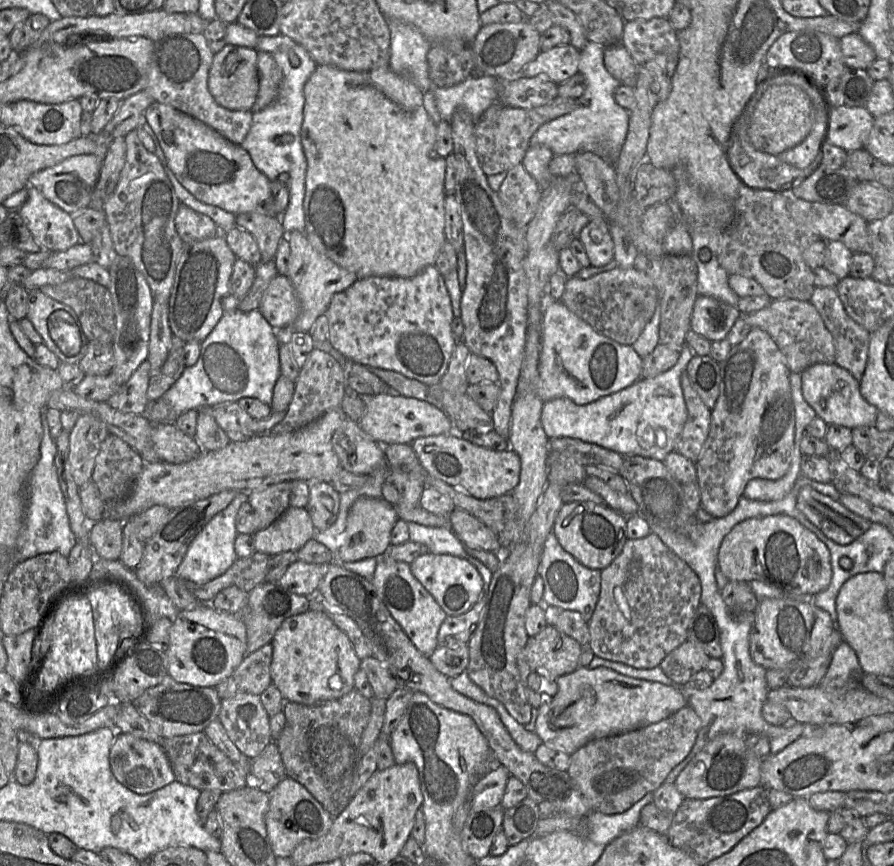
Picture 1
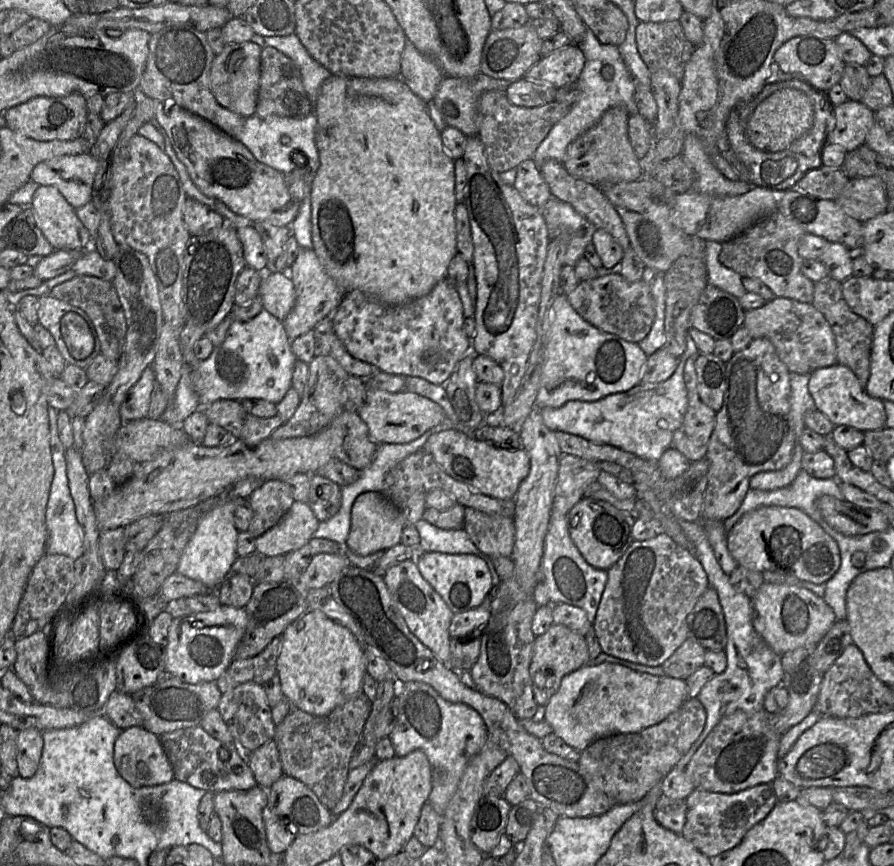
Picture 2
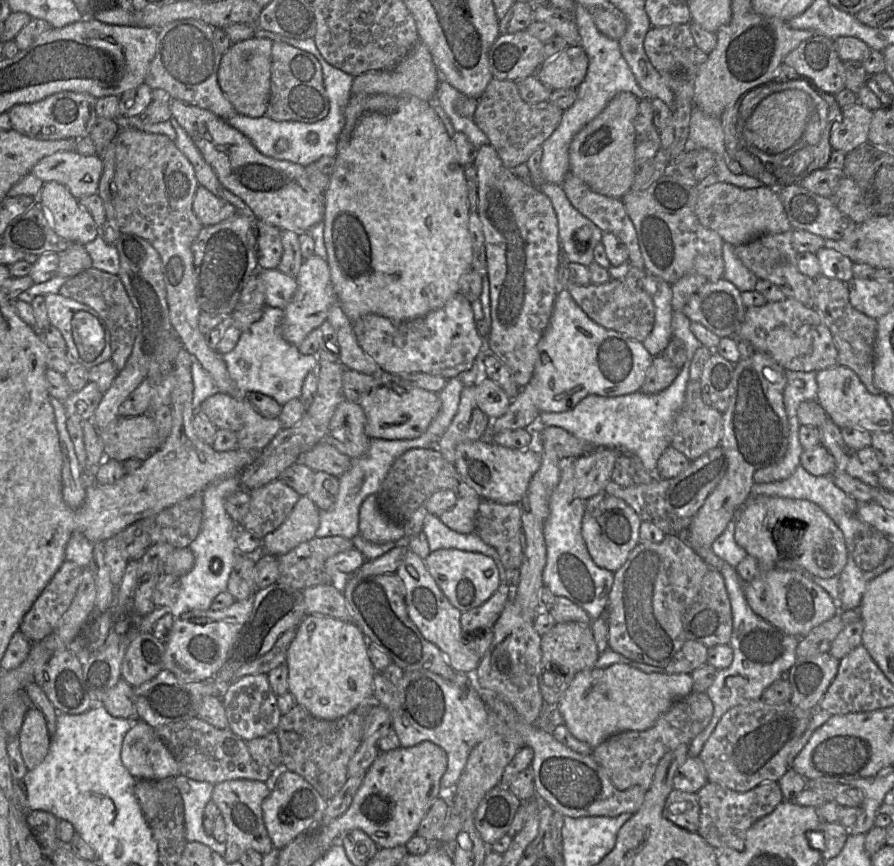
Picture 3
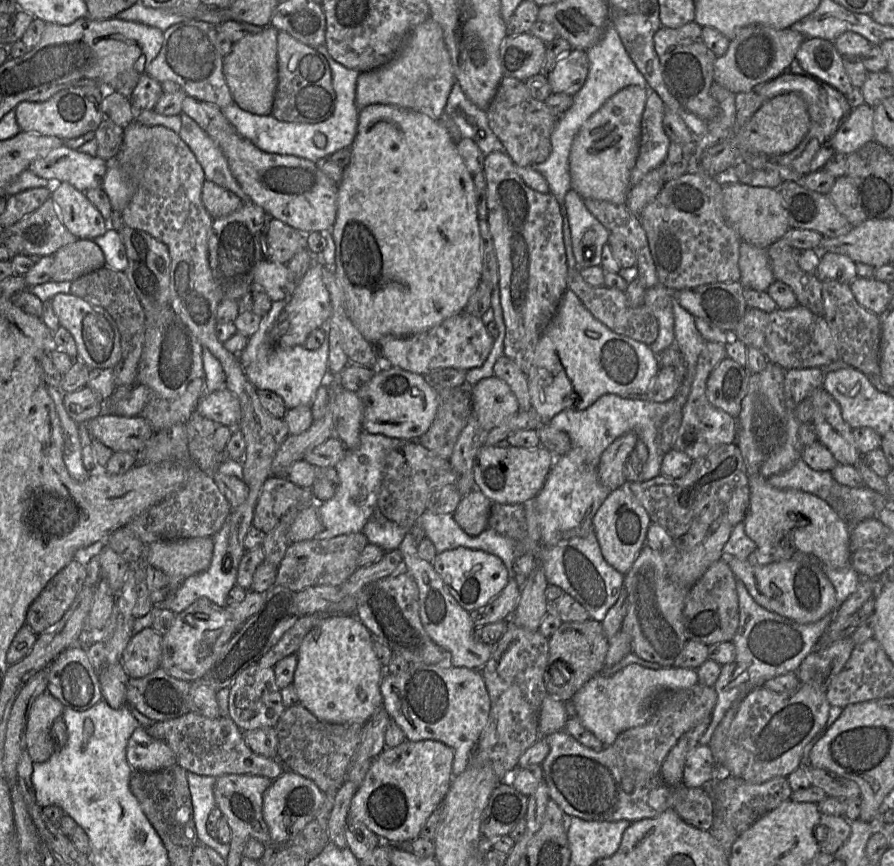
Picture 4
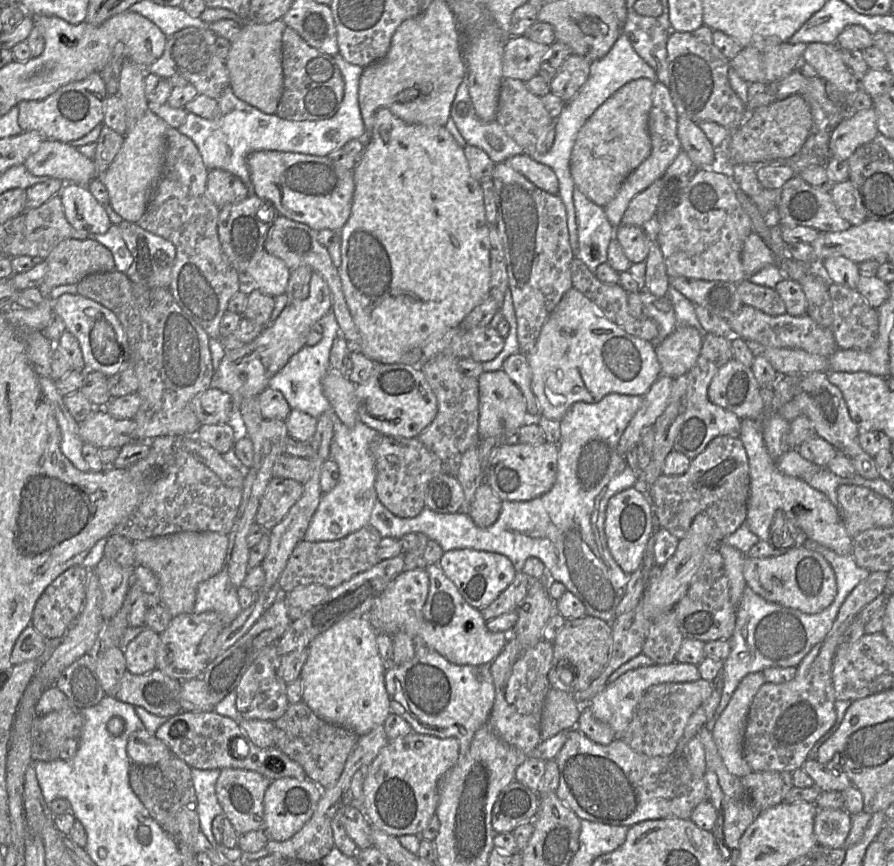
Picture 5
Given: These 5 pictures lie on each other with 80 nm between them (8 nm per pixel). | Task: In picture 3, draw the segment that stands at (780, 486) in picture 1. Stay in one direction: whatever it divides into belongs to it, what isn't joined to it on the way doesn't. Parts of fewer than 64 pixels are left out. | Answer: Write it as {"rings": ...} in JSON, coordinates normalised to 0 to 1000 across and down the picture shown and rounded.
{"rings":[[[884,497],[880,521],[875,531],[867,537],[847,543],[842,548],[843,557],[846,559],[861,558],[881,552],[895,537],[899,520],[895,512],[894,500]]]}

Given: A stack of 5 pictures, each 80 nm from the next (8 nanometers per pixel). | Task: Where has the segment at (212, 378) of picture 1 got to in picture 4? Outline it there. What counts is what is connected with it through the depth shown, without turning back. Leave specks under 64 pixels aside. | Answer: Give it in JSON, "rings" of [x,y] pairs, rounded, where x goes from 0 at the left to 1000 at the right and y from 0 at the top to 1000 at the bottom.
{"rings":[[[322,346],[304,349],[302,358],[292,368],[290,380],[277,389],[275,401],[265,409],[265,412],[275,435],[286,449],[302,450],[311,455],[321,472],[324,472],[337,468],[348,469],[356,448],[365,445],[365,440],[369,435],[368,388],[362,385],[364,391],[355,404],[345,404],[339,398],[319,401],[304,396],[302,382],[321,349]]]}

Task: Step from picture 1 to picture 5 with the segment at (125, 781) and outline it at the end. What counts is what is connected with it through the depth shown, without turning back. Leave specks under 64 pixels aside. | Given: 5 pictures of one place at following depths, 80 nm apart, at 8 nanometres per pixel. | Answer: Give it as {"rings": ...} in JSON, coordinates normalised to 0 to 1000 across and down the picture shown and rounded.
{"rings":[[[162,841],[147,848],[142,859],[142,870],[147,882],[174,883],[186,879],[192,872],[187,859],[168,848]]]}

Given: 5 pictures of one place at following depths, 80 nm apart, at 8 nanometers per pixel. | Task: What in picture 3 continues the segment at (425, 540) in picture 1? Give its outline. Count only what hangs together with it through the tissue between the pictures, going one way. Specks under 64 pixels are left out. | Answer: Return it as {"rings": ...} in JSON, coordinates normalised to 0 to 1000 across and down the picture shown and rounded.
{"rings":[[[478,592],[472,614],[477,618],[480,633],[483,636],[492,634],[512,634],[535,637],[549,643],[556,651],[562,673],[565,671],[565,655],[554,633],[544,628],[532,615],[517,617],[499,607],[491,596]]]}

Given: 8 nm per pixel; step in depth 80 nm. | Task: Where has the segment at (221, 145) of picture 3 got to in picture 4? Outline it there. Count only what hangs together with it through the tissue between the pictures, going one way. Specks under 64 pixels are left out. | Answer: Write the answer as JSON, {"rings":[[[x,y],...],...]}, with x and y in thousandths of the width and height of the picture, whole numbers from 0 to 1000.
{"rings":[[[209,111],[204,119],[204,130],[214,135],[238,161],[252,179],[256,195],[281,233],[294,240],[298,246],[338,268],[358,268],[370,264],[377,247],[378,211],[364,202],[355,189],[328,179],[299,177],[270,157],[253,137],[243,121]]]}

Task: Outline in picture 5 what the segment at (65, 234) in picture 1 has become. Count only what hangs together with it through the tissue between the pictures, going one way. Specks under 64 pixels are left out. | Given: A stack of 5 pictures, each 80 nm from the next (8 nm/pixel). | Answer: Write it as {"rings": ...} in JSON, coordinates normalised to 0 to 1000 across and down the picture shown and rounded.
{"rings":[[[73,211],[66,223],[75,255],[85,264],[100,270],[117,270],[125,260],[114,236],[97,215]]]}

